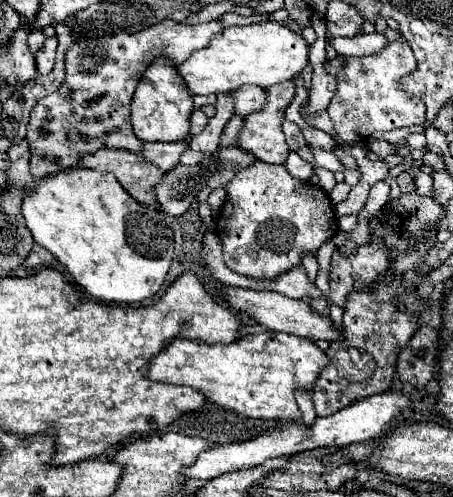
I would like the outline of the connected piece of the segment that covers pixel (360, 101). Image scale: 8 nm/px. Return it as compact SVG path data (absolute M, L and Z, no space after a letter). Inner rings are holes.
M400 37L390 41L382 51L374 53L374 55L366 55L366 57L342 57L342 69L338 73L338 89L334 99L328 105L328 115L334 123L334 133L336 133L336 141L344 143L344 145L358 145L364 143L370 135L374 135L376 131L392 131L392 129L402 129L402 127L412 127L412 125L422 125L426 123L424 119L424 101L420 97L412 97L408 93L404 93L402 89L398 89L398 81L412 73L416 63L414 63L414 55L410 49L410 43Z

